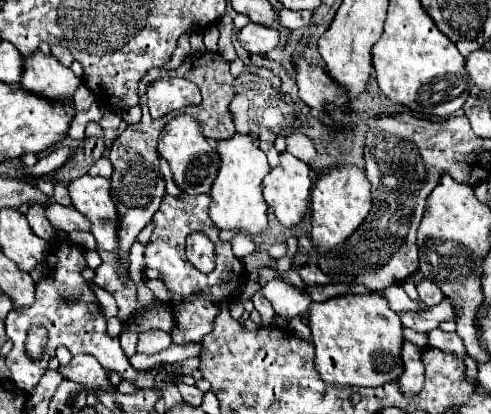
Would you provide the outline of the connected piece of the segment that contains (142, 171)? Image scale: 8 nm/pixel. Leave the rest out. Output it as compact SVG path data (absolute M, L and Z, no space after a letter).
M145 77L139 81L139 107L143 111L143 117L139 123L129 125L125 129L125 133L121 133L111 151L109 151L109 159L113 163L113 177L111 177L111 195L115 197L115 205L119 209L119 215L123 217L123 265L125 261L129 261L129 247L133 245L135 237L139 235L139 231L151 221L153 213L159 209L159 203L165 195L165 179L163 173L159 171L161 159L157 153L157 139L163 131L163 127L169 121L169 115L161 117L161 119L153 119L147 113L147 101L145 101Z

